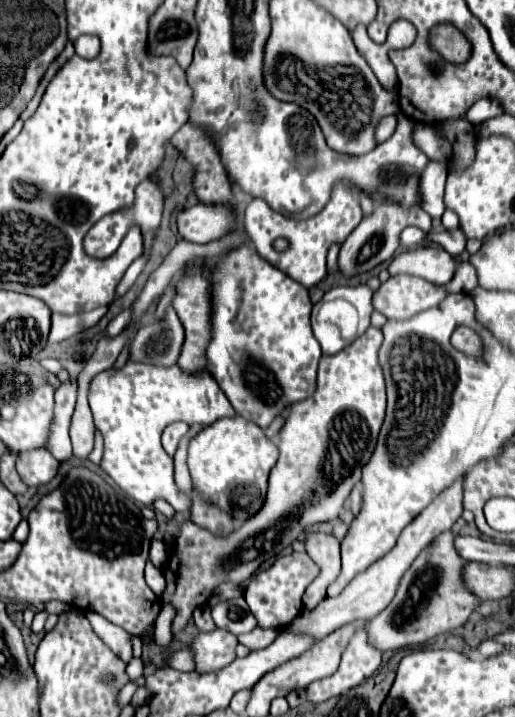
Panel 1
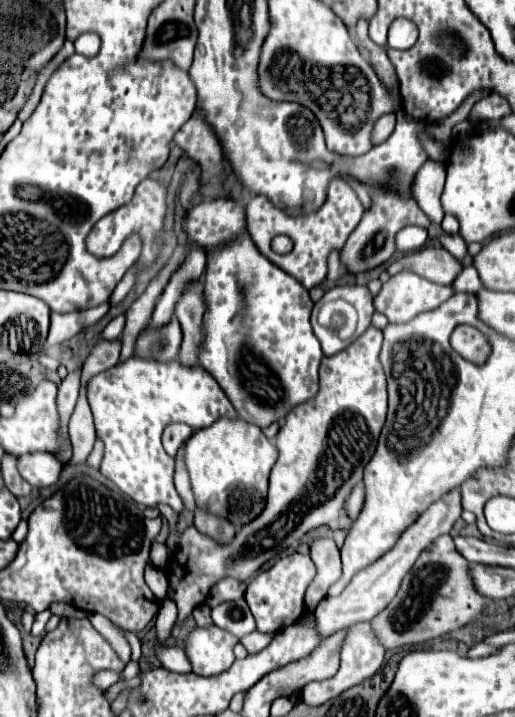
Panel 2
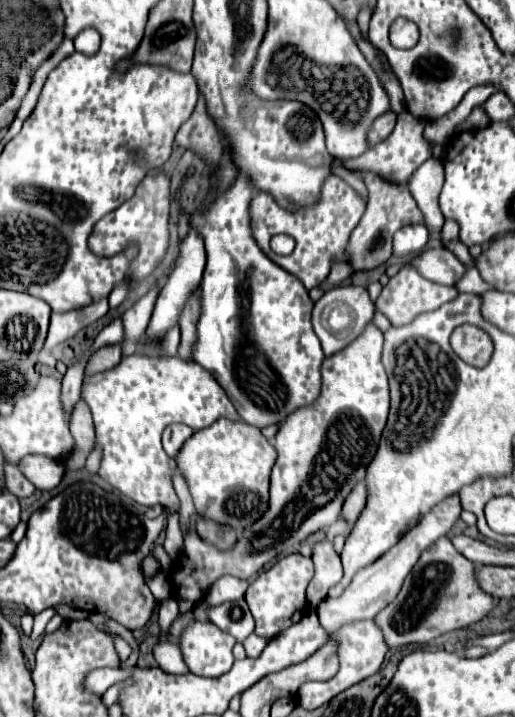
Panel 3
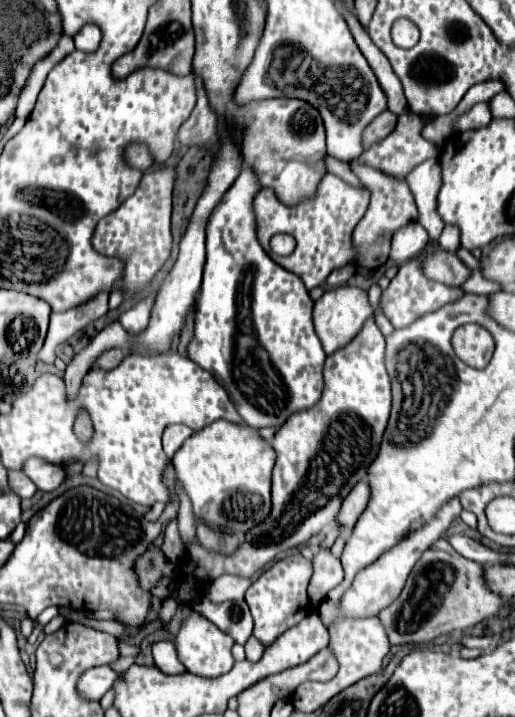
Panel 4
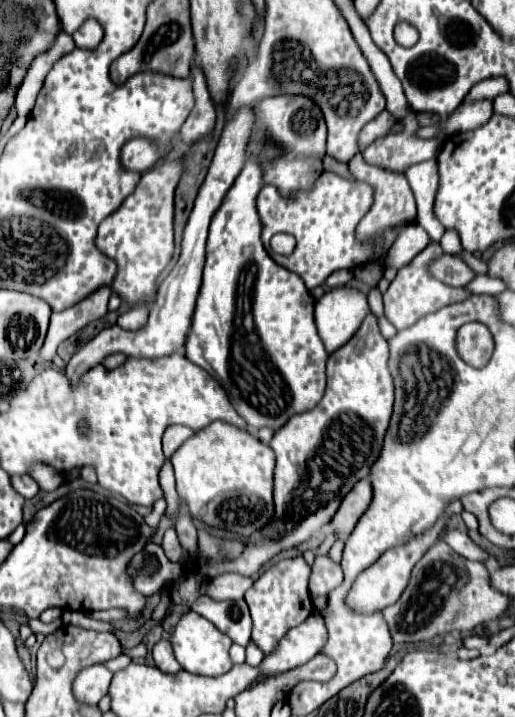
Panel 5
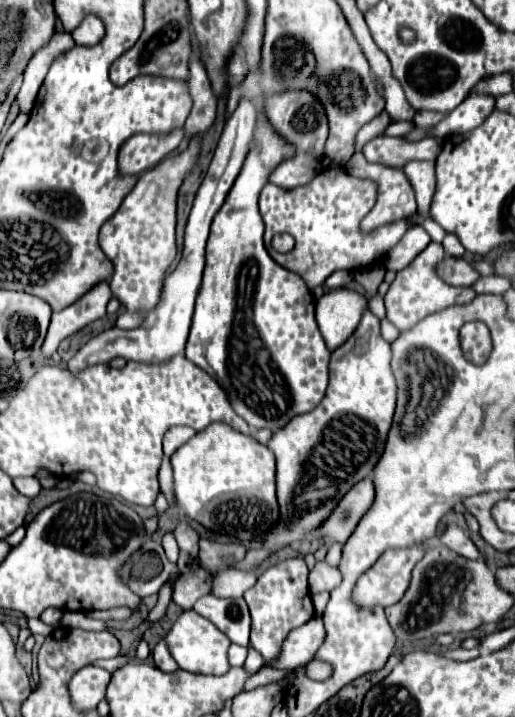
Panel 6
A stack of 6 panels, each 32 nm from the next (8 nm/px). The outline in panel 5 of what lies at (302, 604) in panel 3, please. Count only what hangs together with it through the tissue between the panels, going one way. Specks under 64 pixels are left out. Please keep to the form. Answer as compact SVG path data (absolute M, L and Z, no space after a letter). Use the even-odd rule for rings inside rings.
M302 556L286 558L270 566L246 592L246 602L254 622L252 642L264 652L264 656L270 656L278 646L278 642L286 636L286 632L294 626L300 626L314 612L308 594L308 576L310 576L310 566Z

